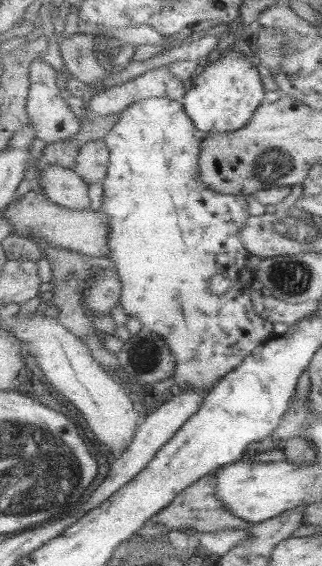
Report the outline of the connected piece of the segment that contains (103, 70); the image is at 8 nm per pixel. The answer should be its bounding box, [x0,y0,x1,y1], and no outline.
[59,34,112,83]

